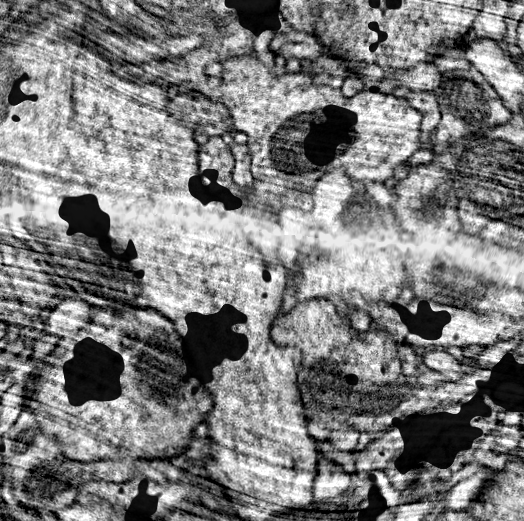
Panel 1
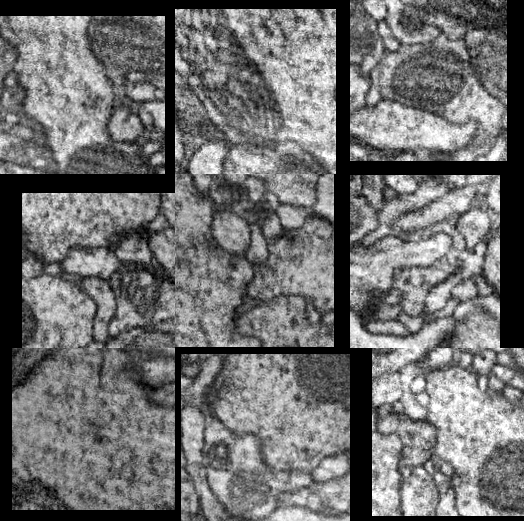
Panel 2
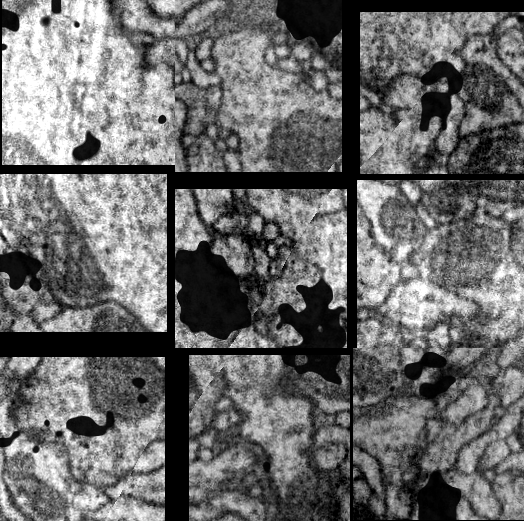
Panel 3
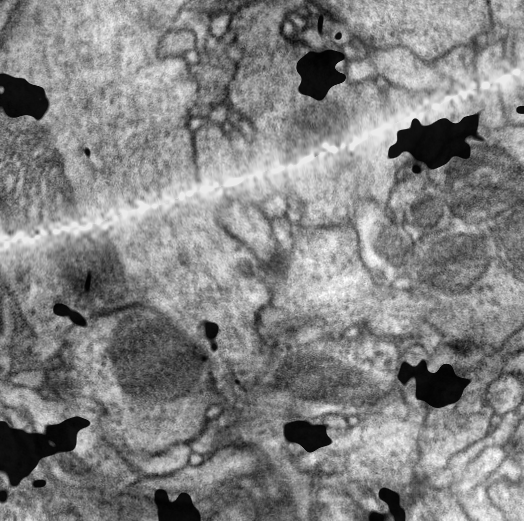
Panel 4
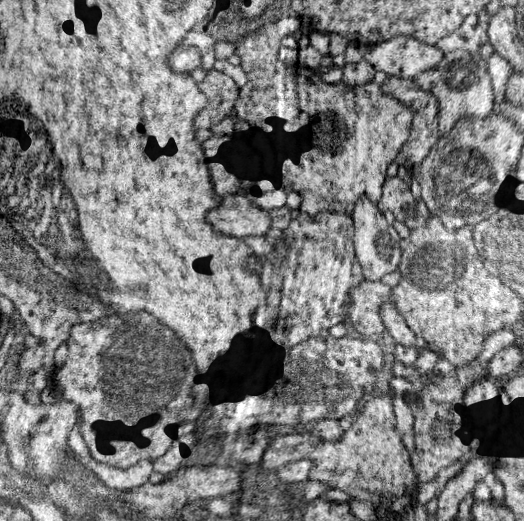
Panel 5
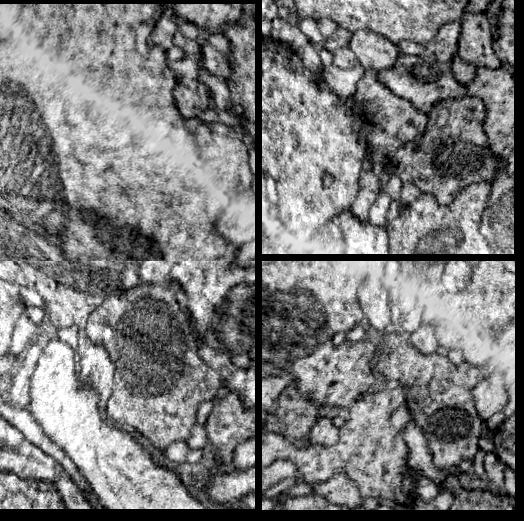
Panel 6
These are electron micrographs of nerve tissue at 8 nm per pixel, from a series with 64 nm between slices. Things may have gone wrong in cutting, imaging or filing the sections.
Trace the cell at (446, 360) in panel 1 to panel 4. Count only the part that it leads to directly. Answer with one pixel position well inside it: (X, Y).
(430, 337)

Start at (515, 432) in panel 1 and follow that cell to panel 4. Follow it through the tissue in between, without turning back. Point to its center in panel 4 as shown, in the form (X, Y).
(479, 471)

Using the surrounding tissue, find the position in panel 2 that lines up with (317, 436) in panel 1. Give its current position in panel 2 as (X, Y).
(115, 80)

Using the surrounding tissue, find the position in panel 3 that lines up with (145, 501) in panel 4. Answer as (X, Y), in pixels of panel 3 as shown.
(130, 498)

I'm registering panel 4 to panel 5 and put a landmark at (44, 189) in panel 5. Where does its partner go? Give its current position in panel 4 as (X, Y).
(43, 168)

